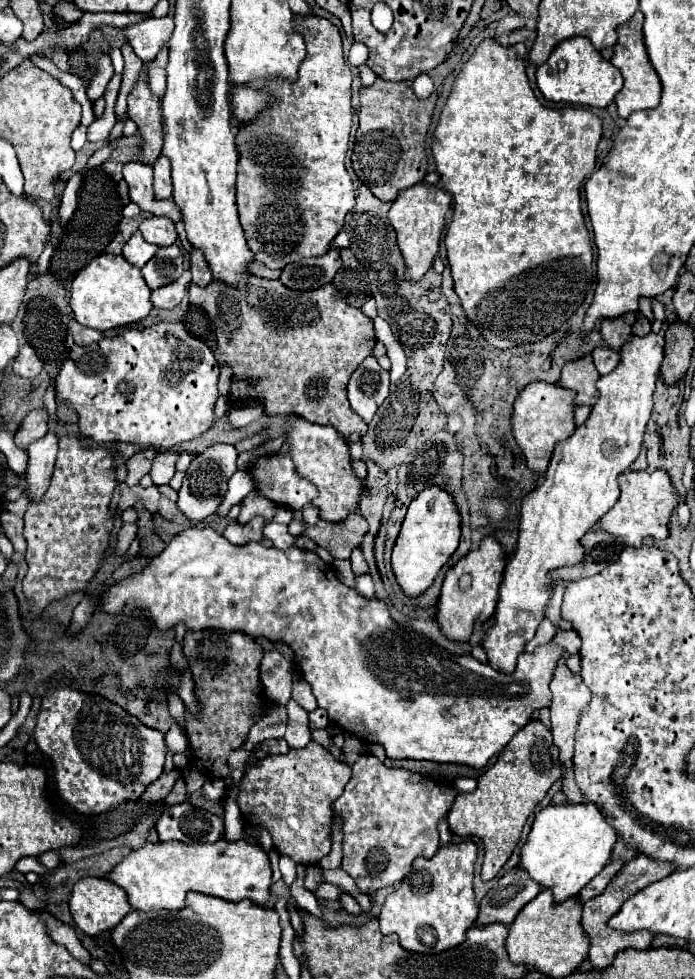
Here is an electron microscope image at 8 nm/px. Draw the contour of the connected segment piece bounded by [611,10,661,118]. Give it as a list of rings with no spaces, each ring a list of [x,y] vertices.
[[[639,10],[617,30],[617,34],[619,34],[619,40],[617,40],[615,48],[613,48],[615,54],[613,54],[611,62],[613,62],[615,68],[621,70],[623,78],[625,78],[625,84],[623,84],[621,92],[615,96],[615,104],[617,104],[619,116],[627,118],[629,114],[633,114],[637,110],[651,110],[651,108],[659,106],[659,100],[661,100],[661,80],[659,80],[655,68],[651,66],[647,50],[645,50],[643,24],[641,24],[641,12]]]

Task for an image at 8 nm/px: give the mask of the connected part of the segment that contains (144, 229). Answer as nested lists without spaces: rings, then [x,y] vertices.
[[[151,216],[139,226],[143,238],[157,246],[171,246],[177,240],[175,224],[167,216]]]

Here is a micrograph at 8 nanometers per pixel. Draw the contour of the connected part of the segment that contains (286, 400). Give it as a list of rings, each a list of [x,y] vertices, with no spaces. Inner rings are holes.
[[[249,276],[249,292],[239,292],[223,282],[211,282],[209,286],[191,286],[189,300],[201,306],[215,322],[217,350],[215,356],[221,366],[233,368],[231,396],[239,400],[261,402],[271,416],[295,412],[315,424],[331,424],[343,438],[359,432],[367,432],[367,424],[351,410],[347,400],[347,382],[353,370],[375,350],[373,320],[347,304],[333,284],[325,284],[311,292],[295,292],[285,288],[279,280],[265,280]]]

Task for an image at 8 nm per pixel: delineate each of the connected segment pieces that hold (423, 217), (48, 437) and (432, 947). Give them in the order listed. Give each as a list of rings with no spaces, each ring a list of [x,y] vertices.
[[[415,184],[407,190],[403,190],[397,200],[391,204],[389,210],[389,222],[397,232],[397,244],[403,252],[405,264],[407,264],[407,278],[419,280],[433,264],[437,252],[439,252],[439,240],[441,240],[441,230],[445,226],[445,216],[451,208],[451,194],[437,186],[437,184]]]
[[[51,430],[41,440],[31,442],[31,446],[27,448],[27,454],[29,454],[29,466],[27,466],[29,498],[35,500],[35,496],[43,494],[51,478],[55,456],[57,456],[57,434]]]
[[[473,842],[449,844],[431,860],[415,860],[413,874],[391,892],[383,904],[379,924],[383,934],[397,934],[399,944],[417,954],[439,954],[465,942],[469,926],[475,924],[479,906],[473,894],[473,866],[477,846]]]

